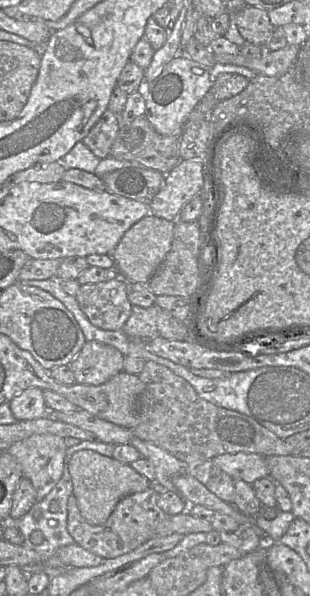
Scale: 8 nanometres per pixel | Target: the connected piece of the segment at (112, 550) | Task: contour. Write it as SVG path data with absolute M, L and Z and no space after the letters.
M151 485L148 489L123 497L116 504L108 519L101 525L91 525L82 517L73 494L67 500L67 531L75 543L89 552L105 559L126 554L153 537L157 526L166 514L157 505L159 488Z

